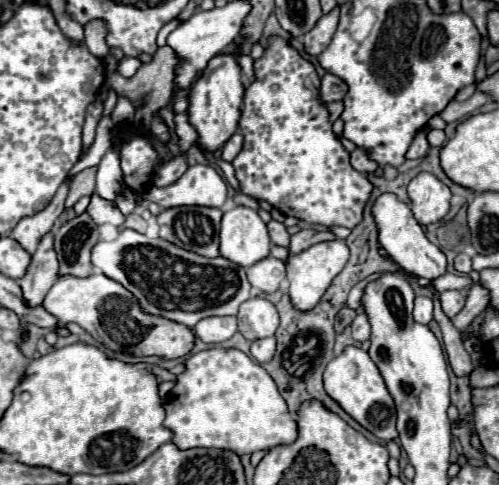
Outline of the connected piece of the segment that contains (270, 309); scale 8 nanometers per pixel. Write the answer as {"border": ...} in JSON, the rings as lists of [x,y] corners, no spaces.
{"border":[[[261,297],[245,301],[239,307],[237,321],[239,321],[239,333],[249,341],[271,337],[279,327],[279,315],[275,305]]]}

